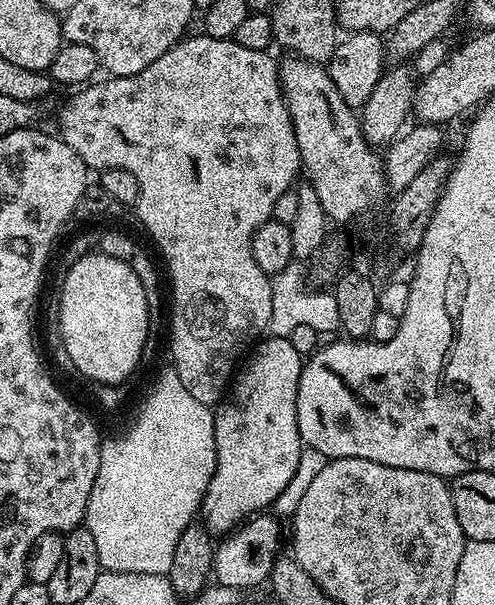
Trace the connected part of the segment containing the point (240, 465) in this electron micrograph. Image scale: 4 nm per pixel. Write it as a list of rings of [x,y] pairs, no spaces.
[[[272,336],[258,341],[252,354],[253,359],[244,363],[245,371],[243,366],[236,375],[227,397],[216,407],[213,416],[217,463],[200,508],[200,513],[205,514],[204,525],[213,532],[232,531],[238,524],[268,511],[295,476],[301,459],[303,443],[297,423],[297,393],[303,369],[303,356],[295,352],[295,347],[291,345],[288,337]]]

